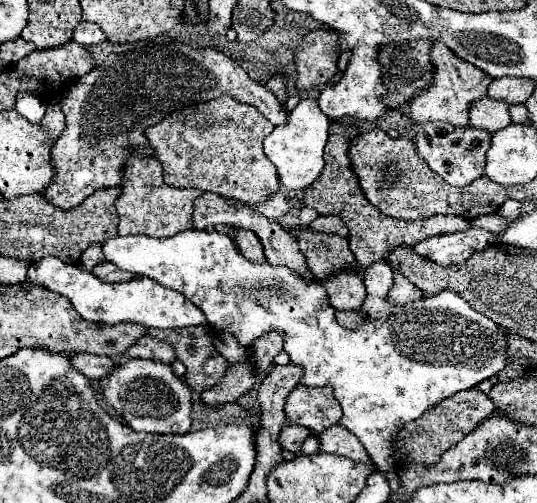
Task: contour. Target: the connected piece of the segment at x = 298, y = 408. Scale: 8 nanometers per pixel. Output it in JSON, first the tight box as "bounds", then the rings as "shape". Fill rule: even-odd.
{"bounds":[284,385,342,433],"shape":[[[298,385],[284,403],[284,413],[290,423],[306,427],[314,433],[324,431],[342,417],[342,407],[334,399],[332,387]]]}

